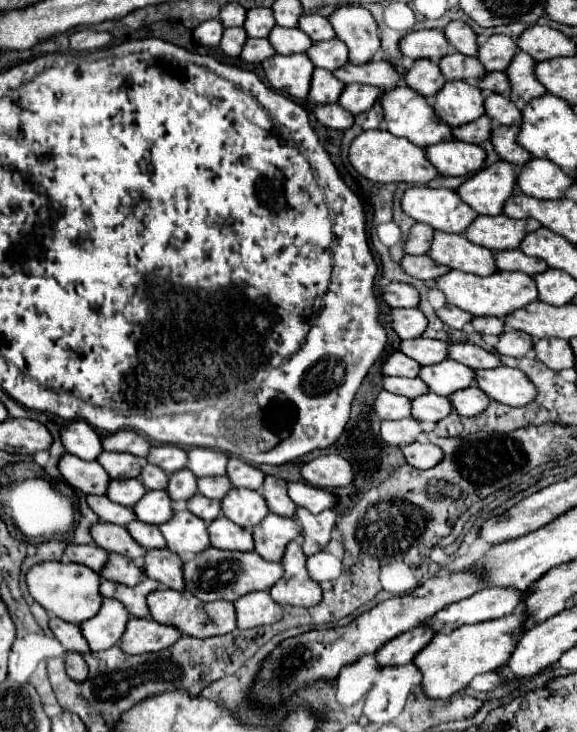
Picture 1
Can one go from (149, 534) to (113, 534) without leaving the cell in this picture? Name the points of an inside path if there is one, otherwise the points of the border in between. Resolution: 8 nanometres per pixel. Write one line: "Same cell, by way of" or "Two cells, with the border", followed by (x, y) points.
Two cells, with the border (127, 526), (130, 535), (147, 550)

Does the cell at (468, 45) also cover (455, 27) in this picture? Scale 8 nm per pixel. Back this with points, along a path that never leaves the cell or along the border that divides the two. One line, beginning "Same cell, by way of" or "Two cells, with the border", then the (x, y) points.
Same cell, by way of (463, 34)

